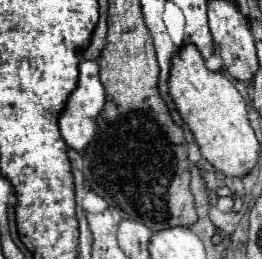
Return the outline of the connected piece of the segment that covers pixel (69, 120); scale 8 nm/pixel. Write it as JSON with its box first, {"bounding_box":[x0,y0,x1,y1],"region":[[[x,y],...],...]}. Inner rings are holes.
{"bounding_box":[58,60,104,152],"region":[[[82,60],[78,70],[80,70],[78,86],[68,96],[64,110],[60,112],[60,118],[58,118],[58,126],[60,126],[60,134],[62,134],[64,142],[70,148],[82,152],[84,146],[88,146],[88,142],[96,134],[96,118],[98,118],[98,114],[104,106],[104,88],[102,88],[102,82],[100,82],[100,76],[98,76],[98,62],[96,60]]]}

